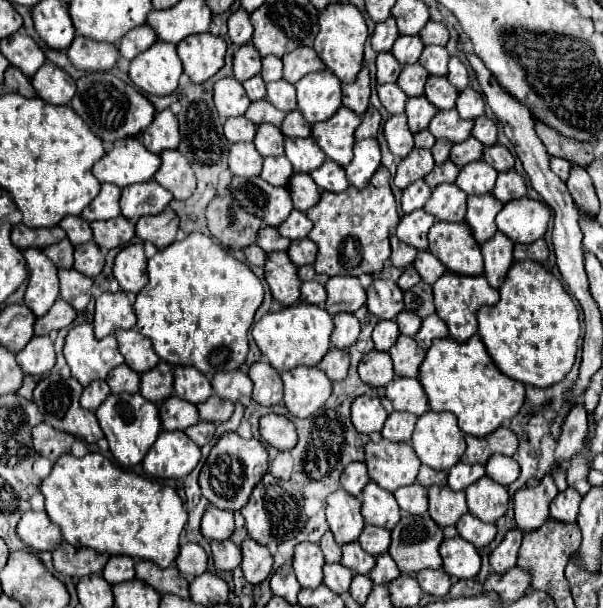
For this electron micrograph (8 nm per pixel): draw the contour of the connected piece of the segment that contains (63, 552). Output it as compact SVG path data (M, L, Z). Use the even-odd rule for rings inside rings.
M61 541L61 545L53 551L55 569L61 575L69 575L75 579L102 573L107 559L109 559L109 555L101 555L101 553L95 553L89 549L79 549L65 541Z

